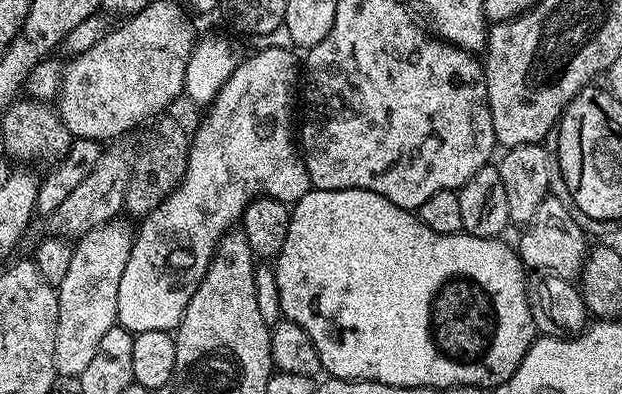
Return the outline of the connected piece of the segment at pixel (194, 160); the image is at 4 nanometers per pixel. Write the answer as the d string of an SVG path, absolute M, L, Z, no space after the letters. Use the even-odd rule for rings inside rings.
M272 46L269 50L260 50L257 54L250 55L249 58L247 55L241 61L240 66L234 68L230 80L226 80L226 84L222 84L222 88L216 93L216 99L207 107L206 113L208 115L201 120L196 134L194 130L191 135L188 148L188 167L184 173L184 178L176 185L174 192L170 192L170 196L166 196L162 200L162 204L158 204L158 208L154 208L149 214L143 215L141 222L144 223L138 226L135 231L130 260L126 260L126 272L122 272L122 284L118 284L118 292L122 295L123 325L136 332L142 330L175 331L176 327L180 325L182 316L186 312L194 292L202 284L202 280L206 276L208 266L212 262L212 254L216 251L216 245L229 230L233 229L234 224L241 221L243 212L251 204L252 199L261 197L266 192L267 197L276 198L280 202L295 204L303 194L308 193L310 189L308 167L305 166L301 151L294 141L294 126L292 130L292 81L295 78L297 81L298 70L296 74L295 56L290 51L283 50L280 46Z

